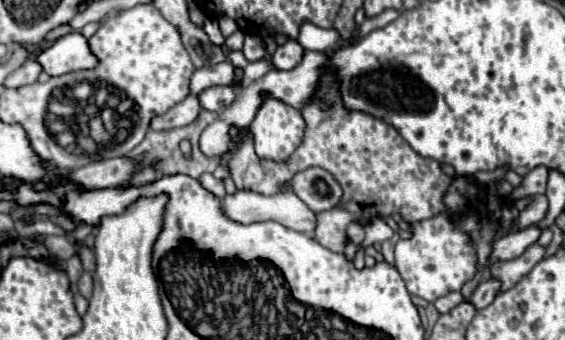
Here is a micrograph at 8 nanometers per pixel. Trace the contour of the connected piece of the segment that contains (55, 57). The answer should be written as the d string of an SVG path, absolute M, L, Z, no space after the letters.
M76 31L60 37L48 49L40 51L36 55L36 61L50 77L66 75L80 69L92 69L96 65L96 57L90 53L86 37Z

